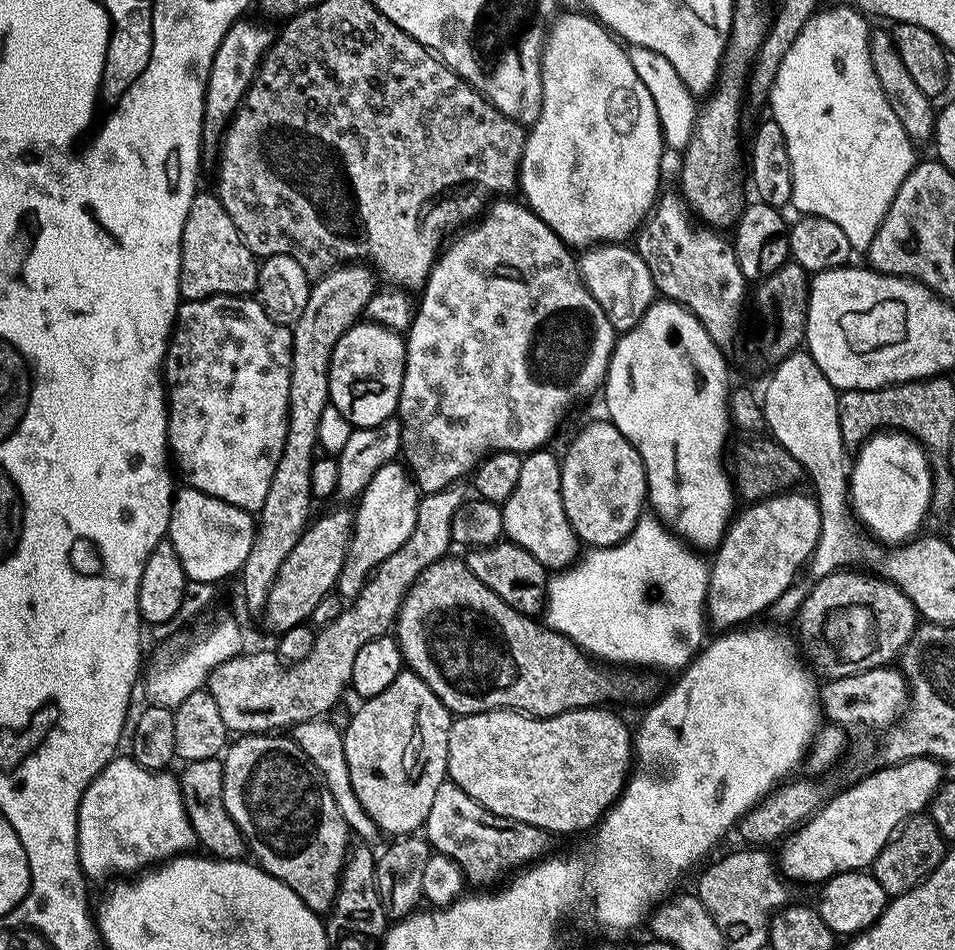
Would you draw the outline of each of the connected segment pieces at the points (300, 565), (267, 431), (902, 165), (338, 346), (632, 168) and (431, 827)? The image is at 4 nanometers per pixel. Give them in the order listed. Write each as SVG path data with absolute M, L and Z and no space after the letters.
M340 508L337 512L318 516L304 529L294 550L286 554L286 562L282 562L282 570L278 570L278 578L274 578L270 586L270 594L264 603L262 617L264 616L265 626L273 634L285 632L305 623L318 602L335 589L340 571L343 569L346 549L352 537L353 513Z
M211 296L211 297L210 297L210 298L206 298L206 299L205 299L205 300L184 300L184 301L183 301L183 303L181 303L181 305L180 305L180 307L179 307L179 308L177 308L177 310L176 310L176 322L175 322L175 325L174 325L174 327L173 327L173 330L172 330L172 334L171 334L171 337L170 337L170 339L169 339L169 341L168 341L168 353L166 353L166 354L165 354L165 355L164 355L164 382L165 382L165 385L167 385L167 387L168 387L168 388L169 388L169 389L170 389L170 391L169 391L169 392L168 392L168 393L167 393L167 396L166 396L166 399L167 399L167 401L168 401L168 447L169 447L169 449L170 449L170 456L171 456L171 459L172 459L172 460L173 460L173 461L174 461L174 464L175 464L175 467L176 467L176 468L177 468L177 469L178 469L178 472L179 472L179 468L178 468L178 467L180 467L180 472L181 472L181 474L182 474L182 475L184 475L184 481L183 481L183 483L184 483L184 484L185 484L185 485L187 485L187 487L189 487L189 488L197 488L197 489L198 489L198 490L202 490L202 494L210 494L210 495L211 495L211 496L213 496L213 497L214 497L214 498L218 498L218 499L219 499L219 500L221 500L221 501L222 501L222 502L226 502L226 503L227 503L227 504L229 504L229 505L230 505L230 506L238 506L238 507L239 507L239 508L240 508L240 510L241 510L241 512L251 512L251 513L253 513L253 514L256 514L256 513L259 513L259 511L260 511L260 507L261 507L261 506L262 506L262 502L266 502L266 490L270 490L270 482L271 482L271 481L272 481L272 479L273 479L273 478L274 478L274 472L275 472L275 470L276 470L276 467L277 467L277 466L278 466L278 460L279 460L279 459L280 459L280 458L282 458L282 452L283 452L283 450L284 450L284 447L285 447L285 446L286 446L286 440L287 440L287 430L288 430L288 403L289 403L289 402L290 402L290 368L291 368L291 366L292 366L292 330L291 330L291 327L289 327L289 326L286 326L286 325L280 325L280 324L279 324L279 323L278 323L278 322L274 322L274 321L272 321L272 320L271 320L271 319L270 319L270 317L268 317L268 316L267 316L267 314L266 314L266 310L264 310L264 309L263 309L263 307L262 307L262 306L261 306L261 305L260 305L260 303L259 303L259 301L258 301L258 300L257 300L257 299L256 299L256 298L249 298L249 297L248 297L248 296Z
M821 7L802 26L798 38L774 78L770 97L771 119L778 122L786 138L792 163L791 207L805 216L830 218L850 238L853 250L866 250L918 155L913 140L907 136L878 84L878 77L868 53L870 25L855 7Z
M369 322L354 324L335 344L328 371L329 401L353 427L380 425L395 415L405 372L405 348L399 333Z
M583 11L580 12L568 12L565 16L557 15L547 29L544 49L541 54L541 110L536 120L530 125L530 131L524 142L524 153L520 159L518 188L519 191L524 191L523 203L531 208L535 216L542 218L542 222L546 222L546 226L550 226L550 230L558 233L565 244L569 246L577 244L578 249L584 250L593 245L627 241L627 236L631 232L633 235L644 223L661 191L660 163L664 160L666 145L658 122L658 110L654 110L654 98L650 98L650 90L646 90L646 86L642 86L642 78L638 78L638 74L634 74L634 66L630 66L630 58L625 45L599 20Z
M451 782L438 786L422 832L437 853L458 864L469 885L495 885L495 880L503 872L511 873L521 866L527 866L549 851L547 848L550 836L543 828L518 822L514 818L502 818L486 810L486 806L474 802L474 798L466 794L466 790Z

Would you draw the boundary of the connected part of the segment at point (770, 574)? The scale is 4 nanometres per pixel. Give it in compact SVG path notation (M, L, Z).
M783 490L776 492L775 495L768 496L764 499L758 499L755 503L749 503L744 506L744 509L737 511L735 515L731 517L730 523L724 530L724 537L720 539L718 547L715 549L714 555L711 557L710 567L708 569L708 598L706 601L706 616L716 630L731 630L737 626L745 625L755 612L764 612L771 606L775 600L780 600L784 596L784 591L791 586L796 580L796 575L800 572L800 567L804 563L813 559L816 551L816 543L820 537L820 506L816 503L815 495L809 494L807 491L798 492L799 490Z

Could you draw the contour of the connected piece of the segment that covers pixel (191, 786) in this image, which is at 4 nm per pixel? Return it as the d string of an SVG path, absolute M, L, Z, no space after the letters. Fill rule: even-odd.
M206 758L202 762L187 762L183 768L184 773L179 773L178 776L180 793L184 799L184 809L190 818L190 826L196 835L197 845L209 857L217 860L241 859L246 852L246 841L226 810L223 763L217 758Z

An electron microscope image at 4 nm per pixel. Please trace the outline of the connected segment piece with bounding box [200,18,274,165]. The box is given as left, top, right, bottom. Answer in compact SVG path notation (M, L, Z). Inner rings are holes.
M238 19L230 26L230 30L224 35L214 54L212 69L206 73L204 125L200 135L202 160L205 165L217 163L224 130L240 109L240 103L244 101L244 95L248 92L252 79L260 70L260 61L274 43L274 32L258 21L248 19Z

